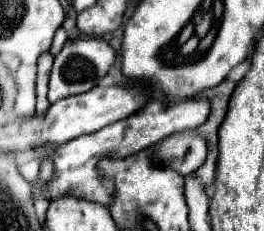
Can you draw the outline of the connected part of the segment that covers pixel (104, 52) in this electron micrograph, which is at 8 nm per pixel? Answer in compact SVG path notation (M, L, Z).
M91 37L91 39L69 39L61 53L55 57L53 69L51 69L51 81L49 81L49 101L55 103L59 99L85 93L93 89L111 69L115 63L115 49L101 37Z

